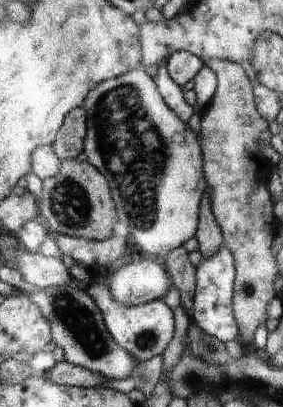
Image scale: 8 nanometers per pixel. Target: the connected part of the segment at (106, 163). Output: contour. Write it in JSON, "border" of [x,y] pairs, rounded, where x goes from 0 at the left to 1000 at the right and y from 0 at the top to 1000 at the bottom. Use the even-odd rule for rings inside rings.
{"border":[[[466,170],[424,189],[346,204],[297,248],[304,334],[293,378],[382,445],[417,543],[449,560],[481,600],[530,627],[580,631],[689,582],[707,494],[728,464],[717,373],[668,302],[643,302],[555,224],[544,192],[512,170]]]}

